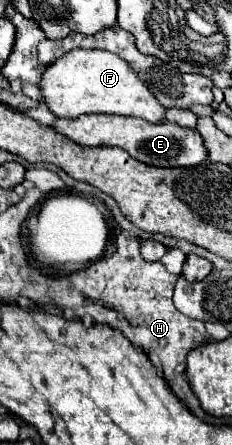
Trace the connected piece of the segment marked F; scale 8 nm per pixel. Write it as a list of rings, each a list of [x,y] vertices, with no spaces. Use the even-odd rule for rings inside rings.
[[[72,49],[48,65],[38,85],[46,107],[68,119],[78,119],[86,113],[110,113],[140,117],[150,123],[164,121],[164,107],[156,101],[150,89],[136,77],[136,71],[118,55],[100,49]]]

